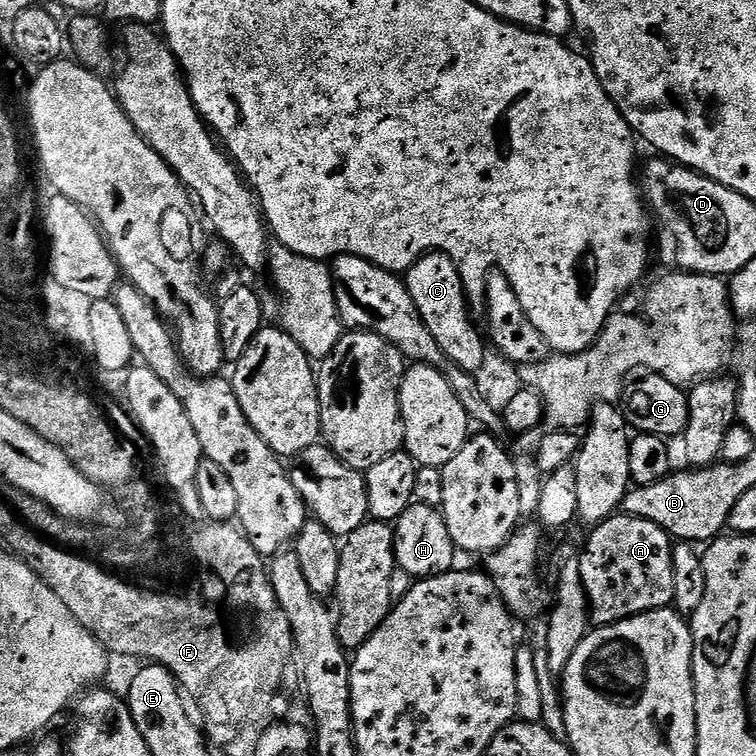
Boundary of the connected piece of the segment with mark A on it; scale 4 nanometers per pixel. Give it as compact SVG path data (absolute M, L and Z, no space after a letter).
M613 514L591 529L584 553L579 553L582 586L588 595L591 623L617 624L673 603L673 537L654 522L627 514Z

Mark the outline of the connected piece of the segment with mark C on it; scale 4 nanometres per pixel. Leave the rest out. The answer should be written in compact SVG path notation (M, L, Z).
M430 252L427 256L421 256L408 269L403 281L408 288L410 298L414 298L414 306L418 310L426 330L430 330L430 334L434 336L434 342L438 342L438 346L442 346L442 354L446 354L446 358L450 358L450 362L454 362L454 366L475 374L483 365L486 355L484 346L486 347L486 344L484 340L483 342L480 341L479 334L472 329L472 320L468 317L470 305L467 296L464 294L464 283L454 266L454 262L445 252Z

